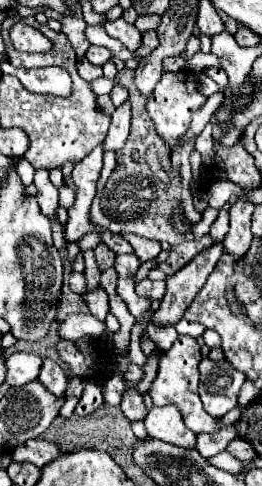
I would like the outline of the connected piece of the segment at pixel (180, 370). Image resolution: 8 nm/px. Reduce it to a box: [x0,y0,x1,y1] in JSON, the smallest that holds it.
[149,337,217,433]

